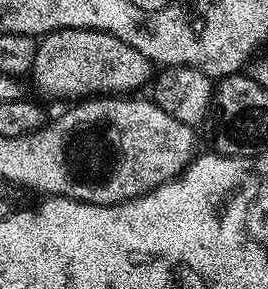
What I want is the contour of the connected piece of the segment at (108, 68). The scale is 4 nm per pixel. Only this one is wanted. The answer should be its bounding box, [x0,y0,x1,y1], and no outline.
[31,28,155,102]

